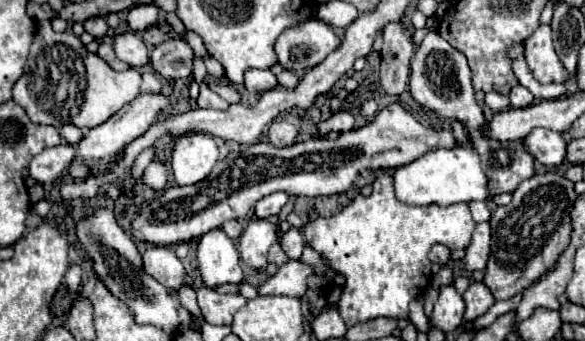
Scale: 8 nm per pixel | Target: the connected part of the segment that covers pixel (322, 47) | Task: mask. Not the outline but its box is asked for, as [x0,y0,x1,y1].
[273,20,339,72]

